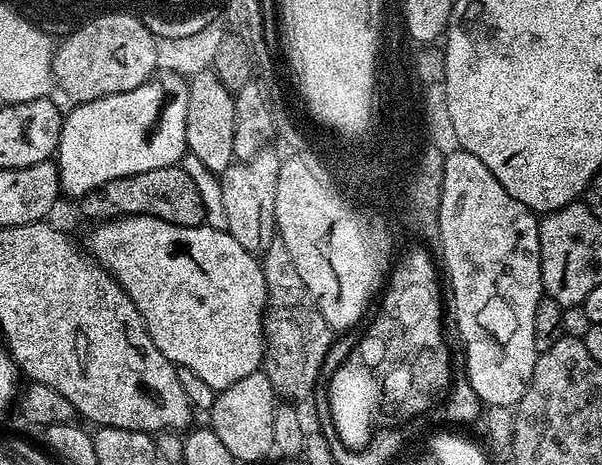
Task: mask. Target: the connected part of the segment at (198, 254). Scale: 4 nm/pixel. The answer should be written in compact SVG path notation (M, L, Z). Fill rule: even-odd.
M117 217L113 221L96 224L91 238L87 241L86 248L89 250L90 256L119 282L119 286L127 293L128 299L137 307L143 320L143 328L147 330L147 334L151 336L153 343L161 351L161 355L168 357L174 366L189 367L189 371L194 371L201 379L205 379L205 383L209 383L209 387L218 391L237 383L237 379L245 379L245 375L256 372L262 366L264 309L266 309L267 303L265 275L262 273L260 258L256 254L245 251L245 247L241 247L241 243L237 243L237 239L233 239L231 233L222 228L219 228L220 230L210 229L209 225L207 223L174 225L165 219L157 219L156 217Z

